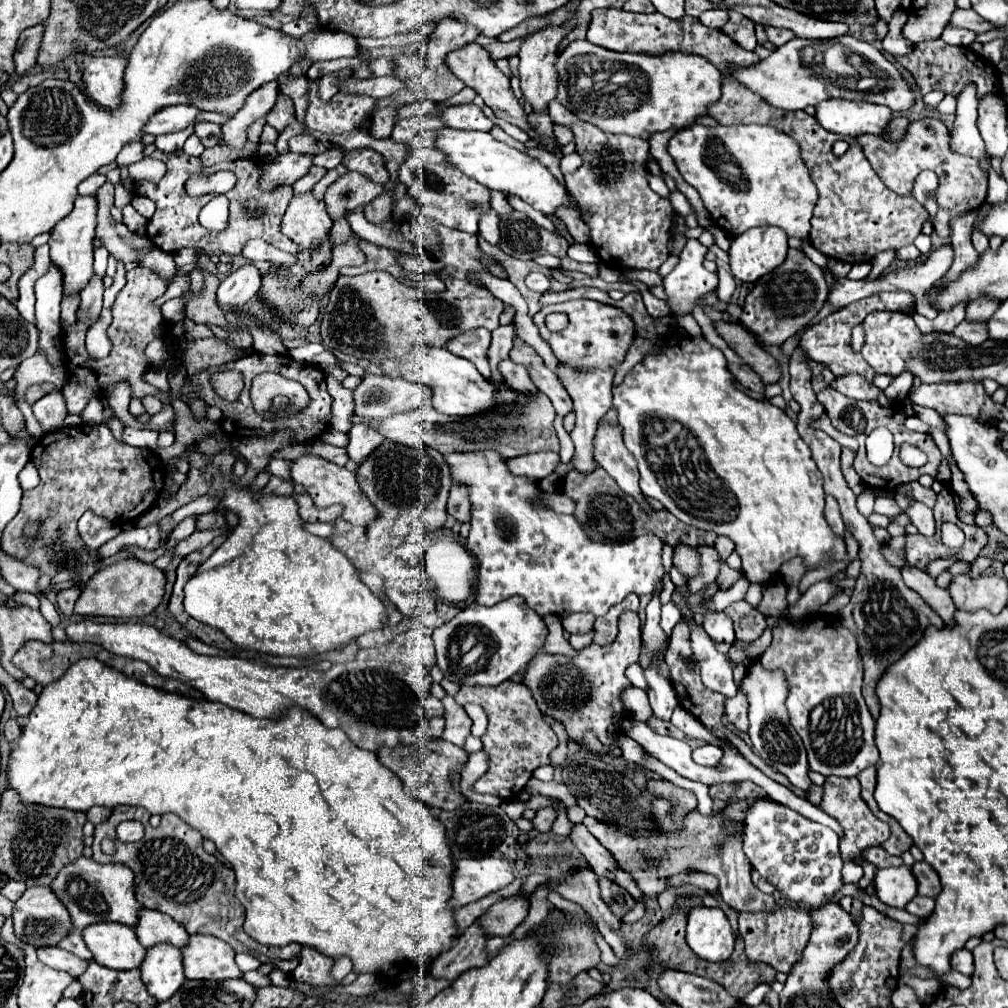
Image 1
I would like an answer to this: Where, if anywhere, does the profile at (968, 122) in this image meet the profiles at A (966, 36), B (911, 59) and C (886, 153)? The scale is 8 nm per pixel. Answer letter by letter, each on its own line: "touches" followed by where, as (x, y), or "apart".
A: apart
B: touches (968, 84)
C: touches (965, 153)

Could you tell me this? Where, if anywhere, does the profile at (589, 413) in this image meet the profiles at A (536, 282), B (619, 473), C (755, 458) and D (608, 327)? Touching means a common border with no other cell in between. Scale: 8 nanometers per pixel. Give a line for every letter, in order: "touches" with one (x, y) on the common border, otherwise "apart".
A: apart
B: touches (593, 437)
C: touches (612, 396)
D: touches (585, 369)

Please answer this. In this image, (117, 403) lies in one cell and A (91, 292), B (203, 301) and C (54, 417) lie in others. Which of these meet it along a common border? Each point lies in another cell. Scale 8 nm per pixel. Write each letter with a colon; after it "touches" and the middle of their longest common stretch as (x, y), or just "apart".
A: apart
B: apart
C: apart

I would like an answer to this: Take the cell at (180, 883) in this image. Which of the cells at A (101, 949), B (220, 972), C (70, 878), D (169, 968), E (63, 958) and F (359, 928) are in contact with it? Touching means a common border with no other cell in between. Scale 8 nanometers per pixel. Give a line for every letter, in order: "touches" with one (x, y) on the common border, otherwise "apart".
A: apart
B: touches (217, 938)
C: touches (133, 874)
D: apart
E: apart
F: touches (244, 919)

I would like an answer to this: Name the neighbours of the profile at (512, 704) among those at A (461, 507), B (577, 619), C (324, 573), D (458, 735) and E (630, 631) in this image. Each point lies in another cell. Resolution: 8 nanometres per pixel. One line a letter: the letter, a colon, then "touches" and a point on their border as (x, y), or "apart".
A: apart
B: apart
C: apart
D: touches (458, 702)
E: touches (533, 697)

